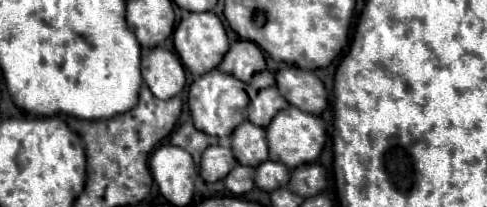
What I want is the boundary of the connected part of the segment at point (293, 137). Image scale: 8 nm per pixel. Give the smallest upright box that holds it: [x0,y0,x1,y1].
[267,106,325,168]

